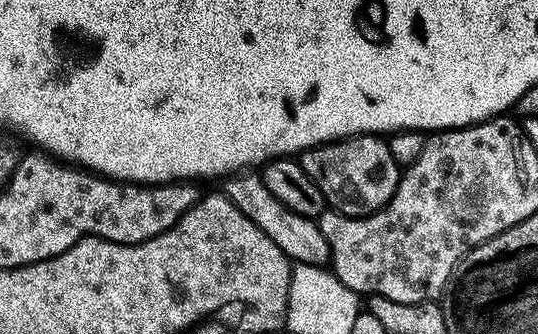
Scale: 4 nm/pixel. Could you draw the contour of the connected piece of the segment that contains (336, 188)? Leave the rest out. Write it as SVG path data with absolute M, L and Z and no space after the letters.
M355 134L352 138L344 138L337 142L326 142L323 146L312 146L297 155L296 161L302 165L304 172L320 188L327 207L349 218L367 218L375 214L381 206L386 206L388 200L396 192L400 177L400 167L392 160L392 152L388 152L388 141L377 134Z

